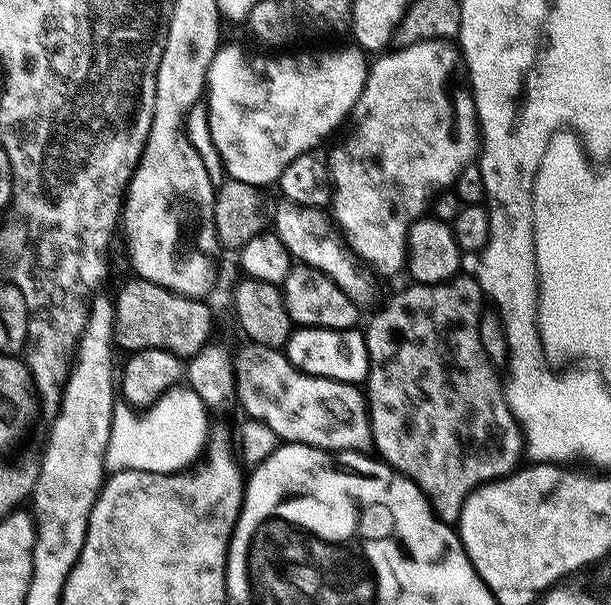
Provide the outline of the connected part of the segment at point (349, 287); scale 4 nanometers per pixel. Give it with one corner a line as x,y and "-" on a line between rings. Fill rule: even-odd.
280,198
277,201
276,209
273,212
271,209
270,212
270,224
278,239
286,246
293,261
308,264
312,268
317,268
319,272
325,272
354,301
359,301
360,296
370,295
372,284
368,281
369,273
360,272
361,265
357,257
345,247
341,237
334,231
329,213
323,208
302,206
292,200

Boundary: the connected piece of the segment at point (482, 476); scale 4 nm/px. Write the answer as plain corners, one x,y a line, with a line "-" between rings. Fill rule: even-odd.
457,274
454,279
447,280
444,284
418,284
415,282
409,283
409,288
404,288
372,321
369,322
368,328
364,332
364,341
368,347
368,379
366,381
366,405
368,407
368,422
372,427
372,442
377,452
379,459
383,460
384,463
389,464
392,468
396,469
397,472
400,472
406,478
410,478
413,482
419,486
422,490
422,494
430,502
430,506
434,510
434,514
442,522
451,524
453,526
459,525
460,515
462,514
462,506
466,502
466,498
471,492
475,491
476,488
481,488
484,484
491,483
492,480
500,480
504,476
510,476
513,472
517,471
521,467
522,461
520,461
520,456
522,460
522,433
520,431
520,424
512,417
512,411
508,405
508,398
506,395
505,385
502,383
501,377
500,380
498,377
498,369
490,362
490,358
486,358
486,350
482,350
482,338
479,334
480,318
482,313
485,311
484,304
486,305
486,297
484,291
480,288
480,283
477,282
475,275
468,274

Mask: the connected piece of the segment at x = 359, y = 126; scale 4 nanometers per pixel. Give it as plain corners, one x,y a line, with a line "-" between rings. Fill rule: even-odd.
423,40
417,44
412,44
409,48
396,48
387,54
377,55
371,61
368,77
362,86
362,94
355,106
352,107
350,124
353,124
353,128
348,132
348,141
345,144
334,145
332,153
330,151
327,153
328,174
332,185
332,199
330,201
331,219
334,221
335,227
342,233
347,247
365,265
368,263
369,266
367,265
367,267
373,273
376,271
380,276
396,276
399,272
403,273
405,271
408,258
408,231
412,224
416,220
421,219
429,211
430,205
440,195
442,190
455,185
461,170
467,164
473,163
477,159
480,146
480,130
476,123
476,107
472,101
471,91
465,87
462,80
462,85
460,85
460,80
456,77
456,71
461,71
461,68
461,53
447,40

